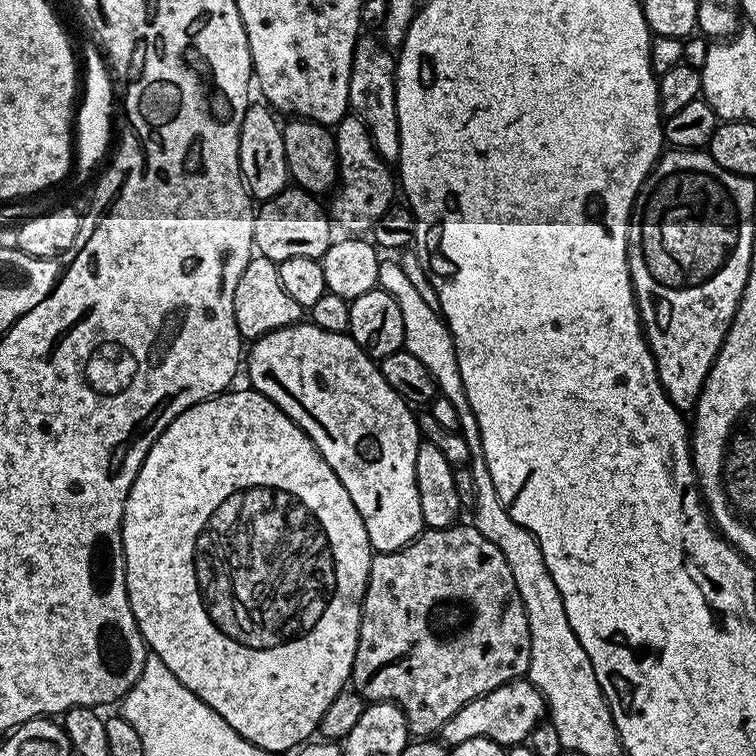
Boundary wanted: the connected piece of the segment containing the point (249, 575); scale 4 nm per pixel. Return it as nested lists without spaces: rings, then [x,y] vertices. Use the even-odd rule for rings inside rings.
[[[225,390],[218,396],[212,396],[209,400],[203,400],[194,406],[190,406],[182,414],[178,414],[178,418],[174,418],[174,422],[170,422],[170,426],[166,426],[166,430],[157,438],[154,446],[150,446],[150,450],[130,486],[130,494],[126,498],[126,506],[124,507],[122,550],[124,551],[126,594],[130,598],[130,610],[134,610],[138,630],[142,634],[145,644],[148,645],[151,655],[158,657],[162,662],[166,662],[170,674],[174,674],[174,678],[178,678],[178,682],[182,682],[182,686],[186,686],[198,698],[202,698],[202,702],[206,702],[206,706],[210,706],[210,710],[222,714],[222,718],[226,718],[226,722],[230,722],[230,726],[234,726],[234,730],[238,730],[238,734],[242,734],[242,738],[246,738],[254,746],[262,746],[262,750],[274,750],[277,754],[284,754],[288,751],[288,753],[291,753],[299,748],[301,744],[313,739],[314,733],[319,729],[322,722],[322,714],[326,714],[330,702],[334,702],[336,695],[345,691],[346,685],[349,683],[352,667],[354,666],[354,654],[358,646],[364,591],[368,585],[368,571],[372,565],[374,553],[372,545],[368,542],[366,526],[362,522],[358,510],[354,510],[354,502],[350,502],[350,494],[346,494],[346,486],[342,486],[342,482],[338,482],[334,470],[330,470],[330,466],[312,444],[310,437],[280,407],[274,402],[270,402],[270,398],[266,398],[261,392],[255,390],[236,391]]]

